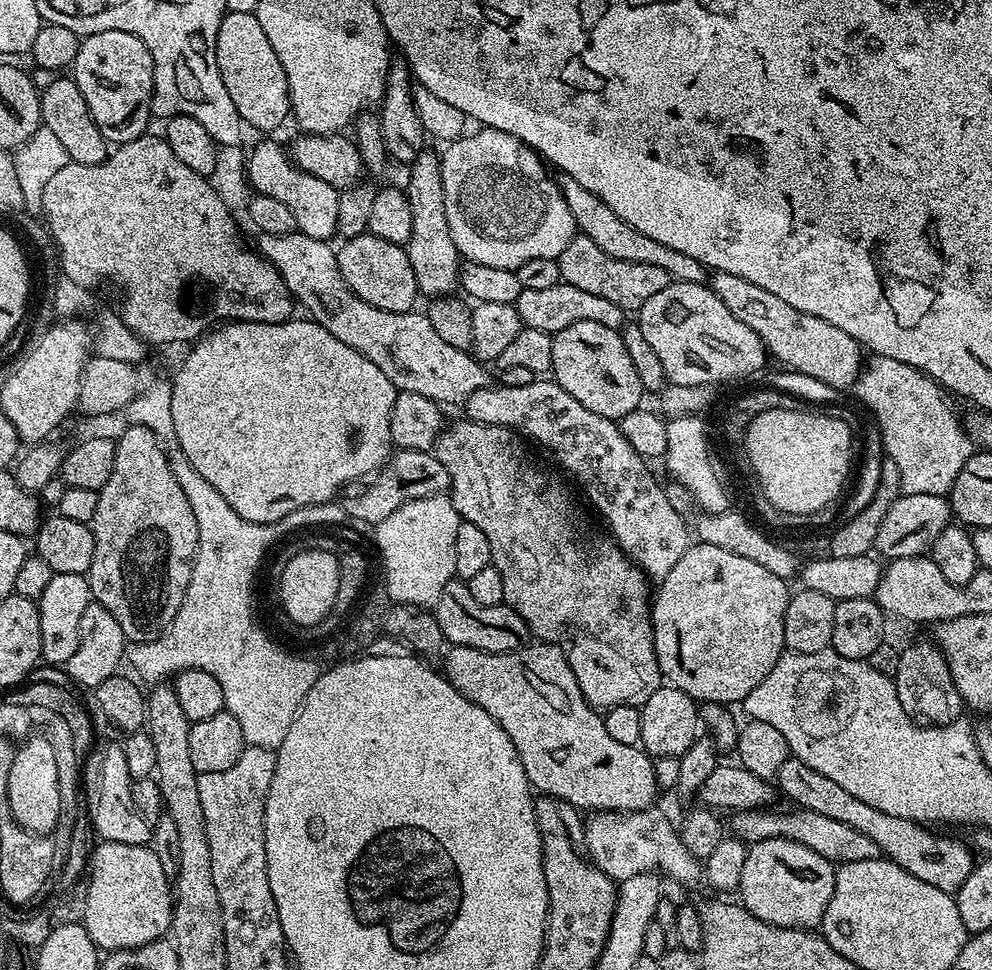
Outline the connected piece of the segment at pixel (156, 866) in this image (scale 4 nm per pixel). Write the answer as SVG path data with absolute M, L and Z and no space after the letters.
M100 840L97 845L91 849L86 869L88 893L82 896L82 923L97 949L117 952L167 937L172 926L174 890L158 854L148 844L126 846L126 842Z

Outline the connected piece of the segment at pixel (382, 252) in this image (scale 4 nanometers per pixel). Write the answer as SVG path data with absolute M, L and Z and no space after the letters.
M371 234L344 240L341 245L336 253L338 270L342 270L346 286L350 286L350 290L354 290L362 302L370 302L370 306L387 312L410 312L417 307L418 289L414 266L410 266L410 258L401 245L386 242L386 238Z

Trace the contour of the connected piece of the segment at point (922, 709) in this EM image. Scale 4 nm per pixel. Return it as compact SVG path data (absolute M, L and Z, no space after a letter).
M935 643L912 644L900 653L898 674L895 676L898 702L902 702L902 710L911 720L925 726L954 724L961 719L960 711L965 711L964 699L954 686L954 678L950 674L950 666L944 660Z

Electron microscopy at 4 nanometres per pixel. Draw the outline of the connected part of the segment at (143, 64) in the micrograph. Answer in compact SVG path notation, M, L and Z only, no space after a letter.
M102 30L98 34L83 37L78 58L74 58L70 69L70 79L78 86L78 90L82 90L82 98L86 98L86 106L109 145L119 146L126 142L134 142L134 138L149 131L148 123L153 123L154 120L152 114L154 62L150 50L146 50L146 46L141 40L134 38L134 34L126 34L122 30Z

